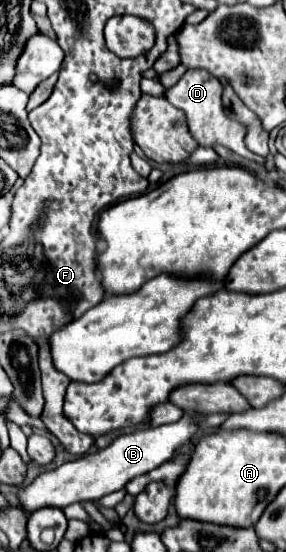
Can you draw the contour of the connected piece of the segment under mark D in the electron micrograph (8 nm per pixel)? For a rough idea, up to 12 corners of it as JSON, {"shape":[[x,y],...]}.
{"shape":[[187,69],[167,101],[187,115],[203,147],[223,145],[263,163],[245,147],[245,127],[225,115],[223,87]]}

